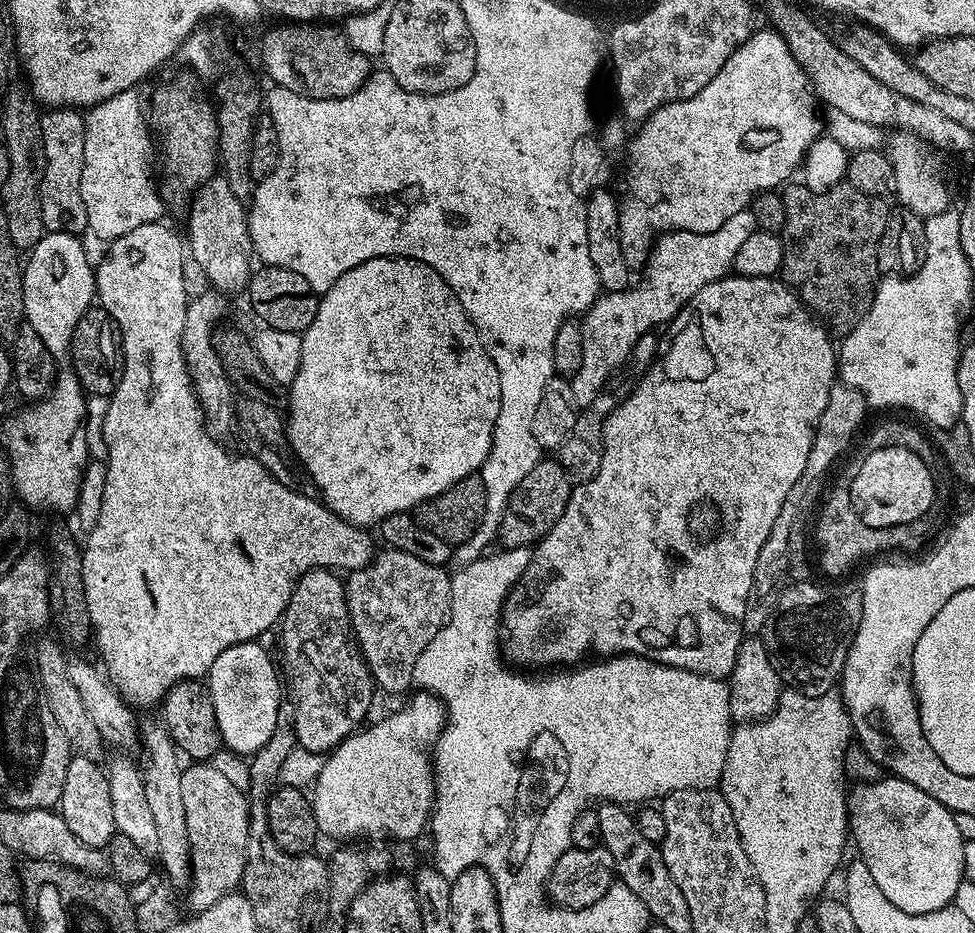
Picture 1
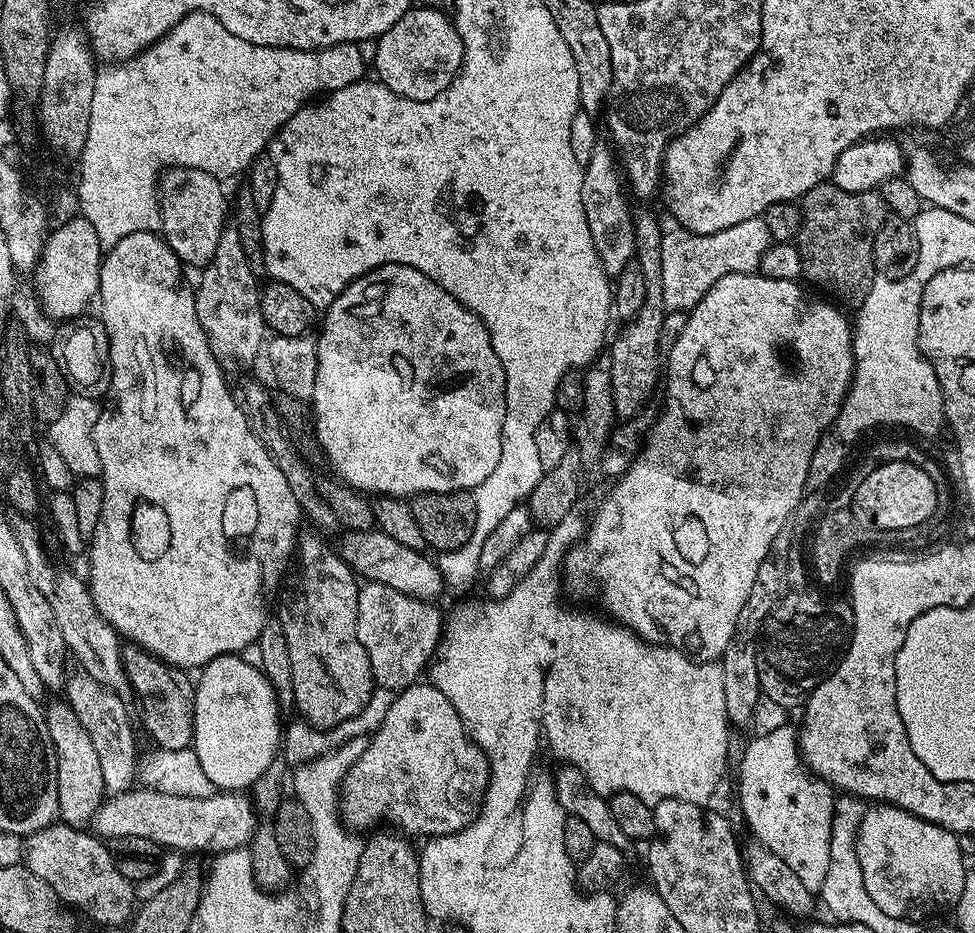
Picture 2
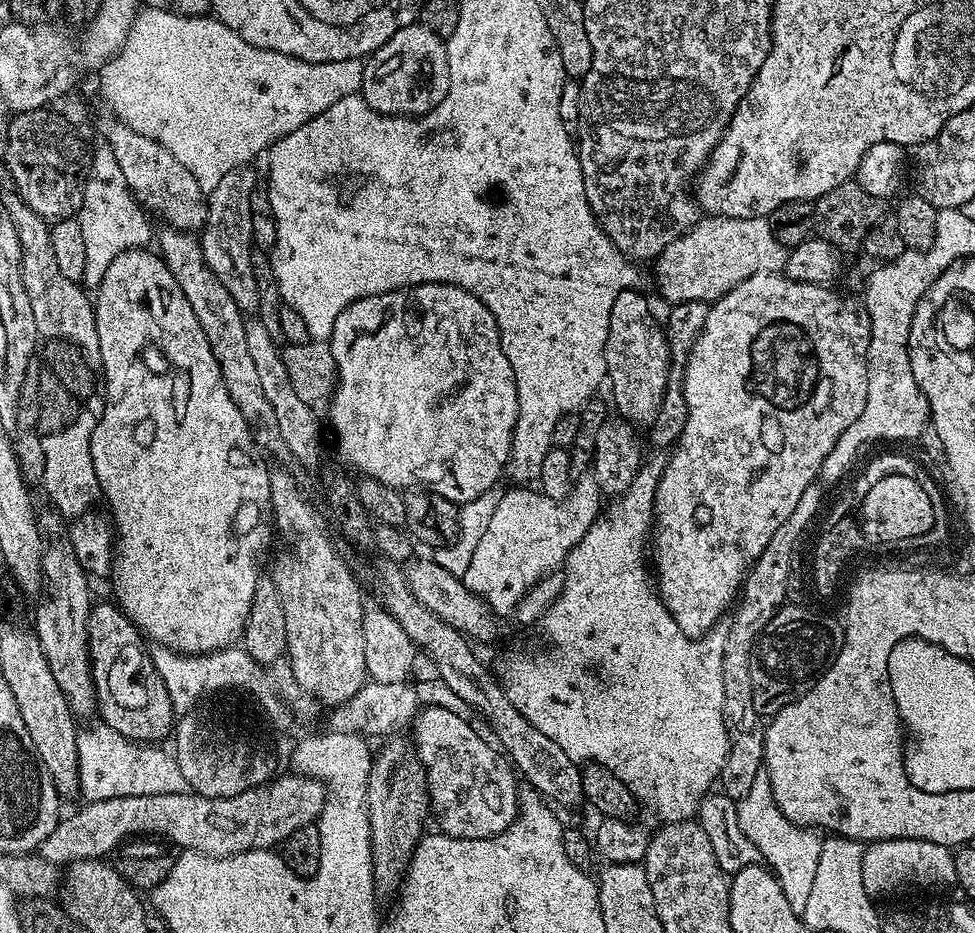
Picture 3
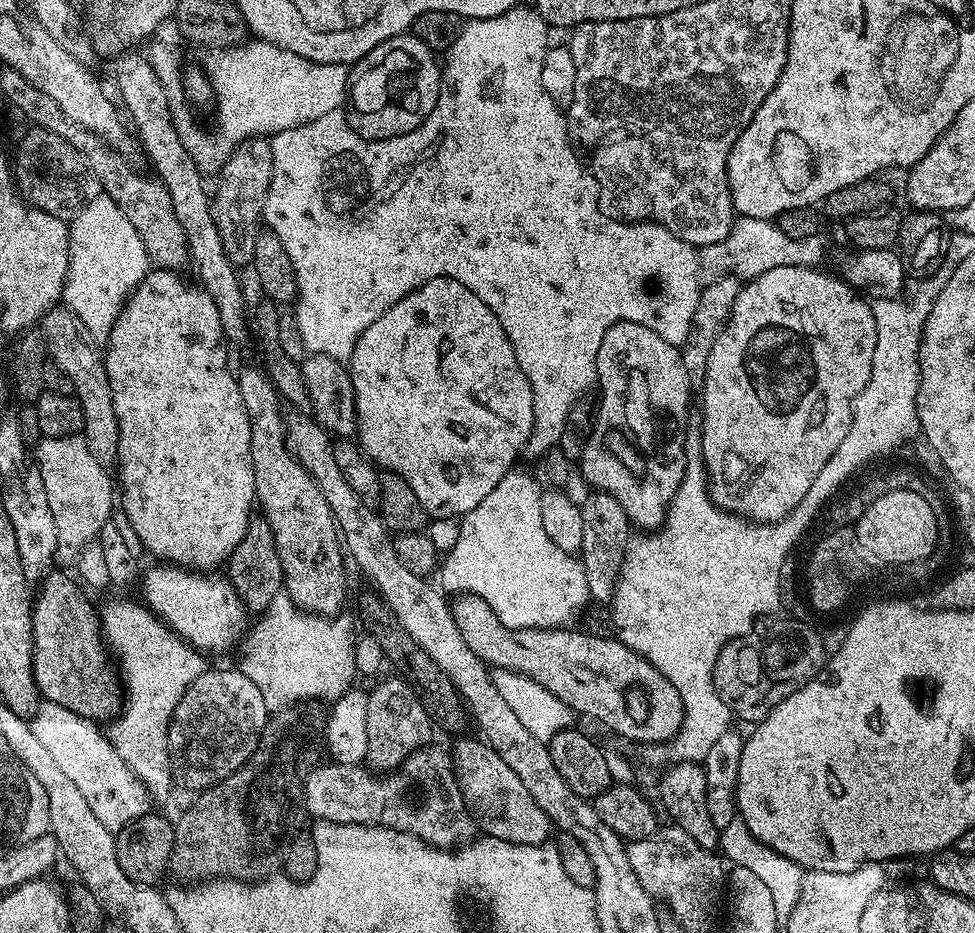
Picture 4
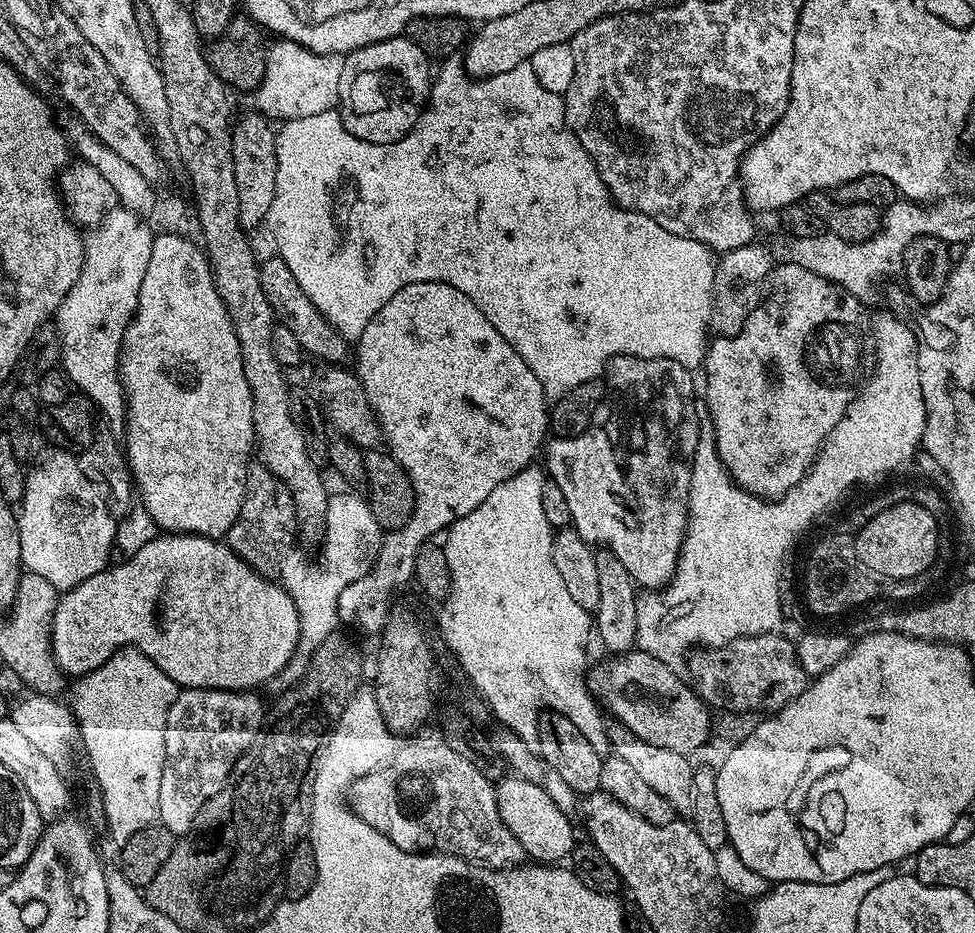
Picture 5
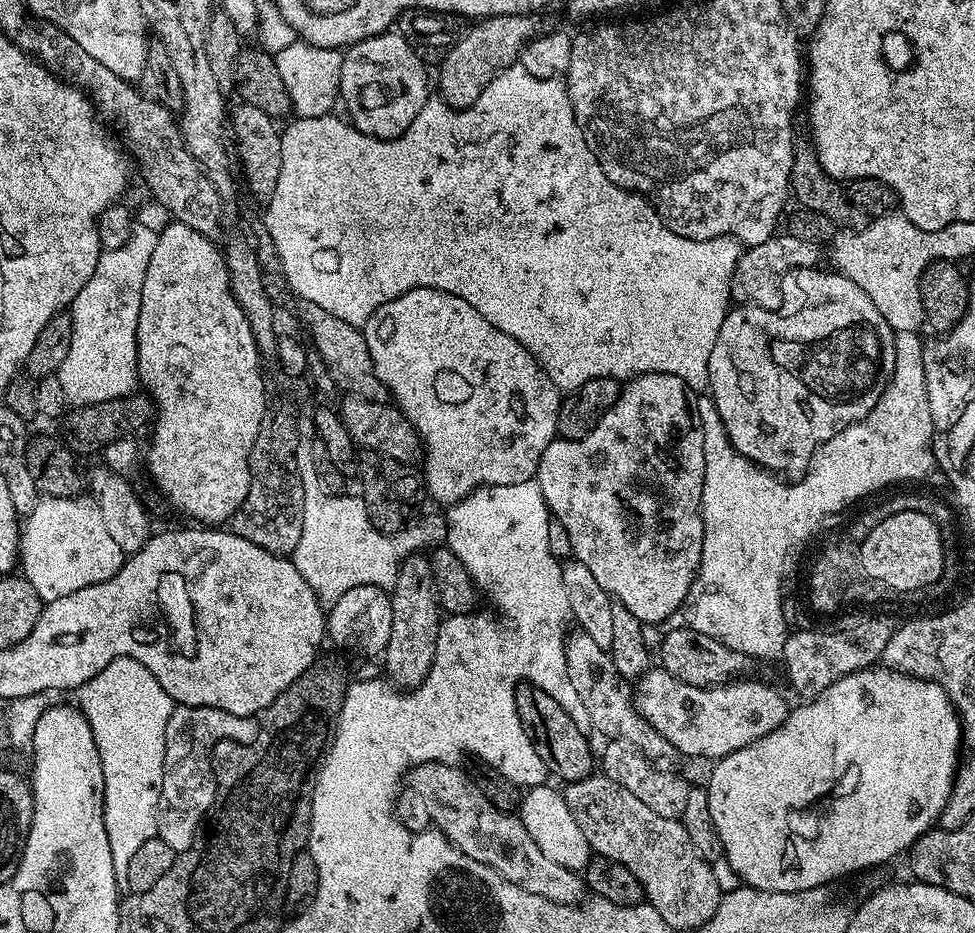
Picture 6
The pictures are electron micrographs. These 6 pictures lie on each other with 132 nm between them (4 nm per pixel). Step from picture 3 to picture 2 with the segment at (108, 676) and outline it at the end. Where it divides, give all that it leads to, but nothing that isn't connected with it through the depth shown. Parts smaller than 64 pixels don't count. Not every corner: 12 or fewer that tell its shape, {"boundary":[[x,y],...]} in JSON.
{"boundary":[[128,642],[124,669],[157,749],[192,747],[196,689]]}

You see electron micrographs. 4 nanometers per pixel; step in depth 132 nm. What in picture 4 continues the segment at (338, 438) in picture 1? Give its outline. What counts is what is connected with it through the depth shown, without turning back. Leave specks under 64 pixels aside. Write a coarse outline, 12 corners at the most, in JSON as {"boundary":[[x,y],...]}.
{"boundary":[[443,276],[354,346],[356,436],[433,521],[517,467],[534,394]]}

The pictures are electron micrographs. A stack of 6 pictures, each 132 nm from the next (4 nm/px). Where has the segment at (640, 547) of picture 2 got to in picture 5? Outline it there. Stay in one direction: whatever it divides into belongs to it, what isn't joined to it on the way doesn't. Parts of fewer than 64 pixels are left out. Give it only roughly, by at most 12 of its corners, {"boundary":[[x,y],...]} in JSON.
{"boundary":[[780,264],[702,396],[775,502],[876,363],[859,298]]}

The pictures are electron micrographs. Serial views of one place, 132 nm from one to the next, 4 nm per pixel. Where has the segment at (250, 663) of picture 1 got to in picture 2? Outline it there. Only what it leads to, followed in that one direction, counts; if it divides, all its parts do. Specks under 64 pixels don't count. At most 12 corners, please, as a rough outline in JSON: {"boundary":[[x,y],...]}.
{"boundary":[[243,655],[195,681],[192,751],[217,790],[251,789],[280,748],[272,683]]}

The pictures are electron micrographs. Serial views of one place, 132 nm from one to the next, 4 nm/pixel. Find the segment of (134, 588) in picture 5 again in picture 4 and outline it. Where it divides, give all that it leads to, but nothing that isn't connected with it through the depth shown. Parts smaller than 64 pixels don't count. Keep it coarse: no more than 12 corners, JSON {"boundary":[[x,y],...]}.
{"boundary":[[160,562],[143,603],[201,653],[235,649],[246,609],[223,575]]}

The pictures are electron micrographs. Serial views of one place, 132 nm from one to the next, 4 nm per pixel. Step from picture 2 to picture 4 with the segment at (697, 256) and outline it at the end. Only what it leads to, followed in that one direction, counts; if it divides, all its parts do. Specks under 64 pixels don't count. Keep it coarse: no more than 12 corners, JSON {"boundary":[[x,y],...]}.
{"boundary":[[733,219],[700,267],[745,281],[778,266],[816,268],[823,235],[789,238],[772,220]]}

